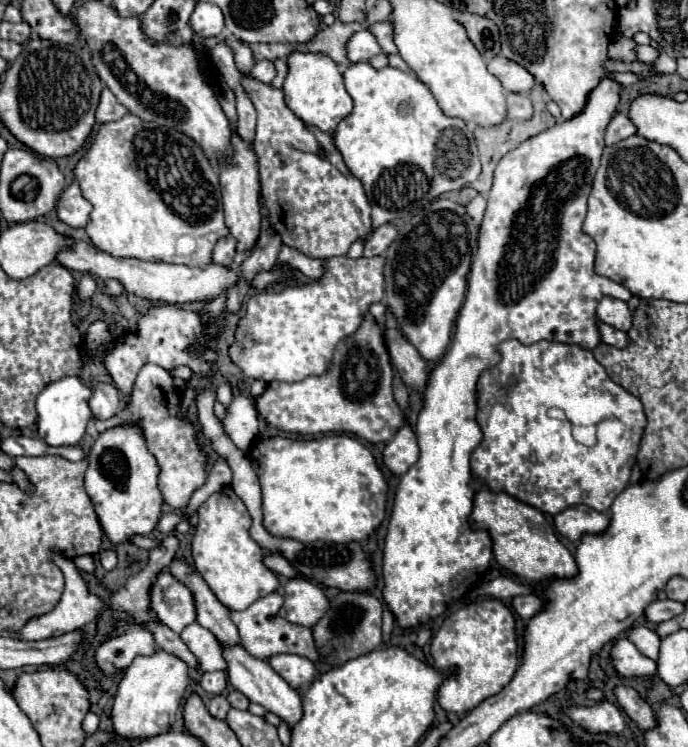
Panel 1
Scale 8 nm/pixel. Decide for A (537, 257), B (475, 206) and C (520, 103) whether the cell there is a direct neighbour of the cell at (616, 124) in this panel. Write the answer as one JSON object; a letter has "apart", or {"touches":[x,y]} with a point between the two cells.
{"A":{"touches":[606,127]},"B":"apart","C":"apart"}

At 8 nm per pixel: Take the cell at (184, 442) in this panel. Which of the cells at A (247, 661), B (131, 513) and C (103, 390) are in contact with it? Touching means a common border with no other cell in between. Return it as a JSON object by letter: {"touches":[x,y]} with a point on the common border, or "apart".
{"A":"apart","B":{"touches":[148,452]},"C":{"touches":[111,416]}}

